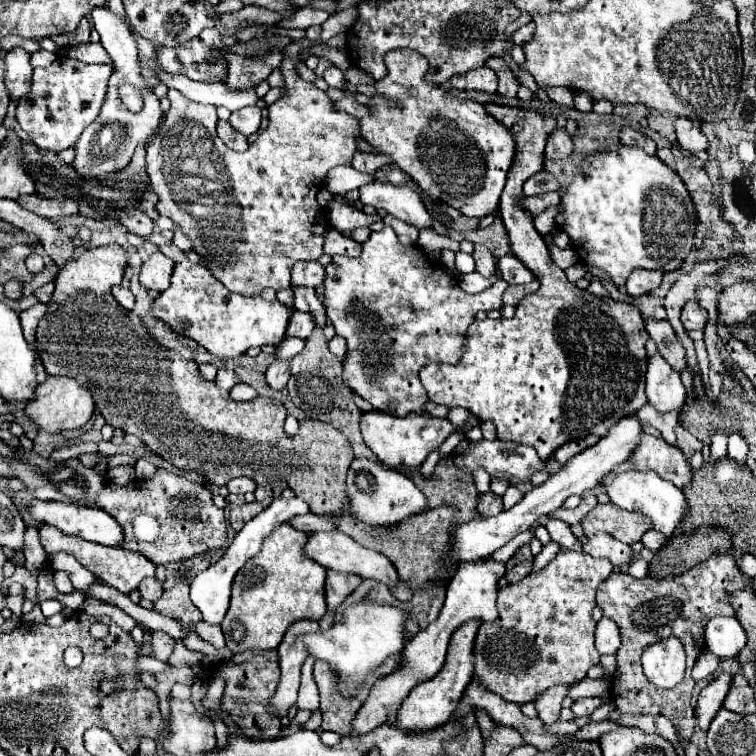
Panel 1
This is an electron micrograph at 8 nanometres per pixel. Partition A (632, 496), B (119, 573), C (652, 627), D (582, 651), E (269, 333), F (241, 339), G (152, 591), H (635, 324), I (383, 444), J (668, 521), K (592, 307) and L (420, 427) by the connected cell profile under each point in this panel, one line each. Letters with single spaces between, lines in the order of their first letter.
A J
B
C
D
E F
G
H K
I L

